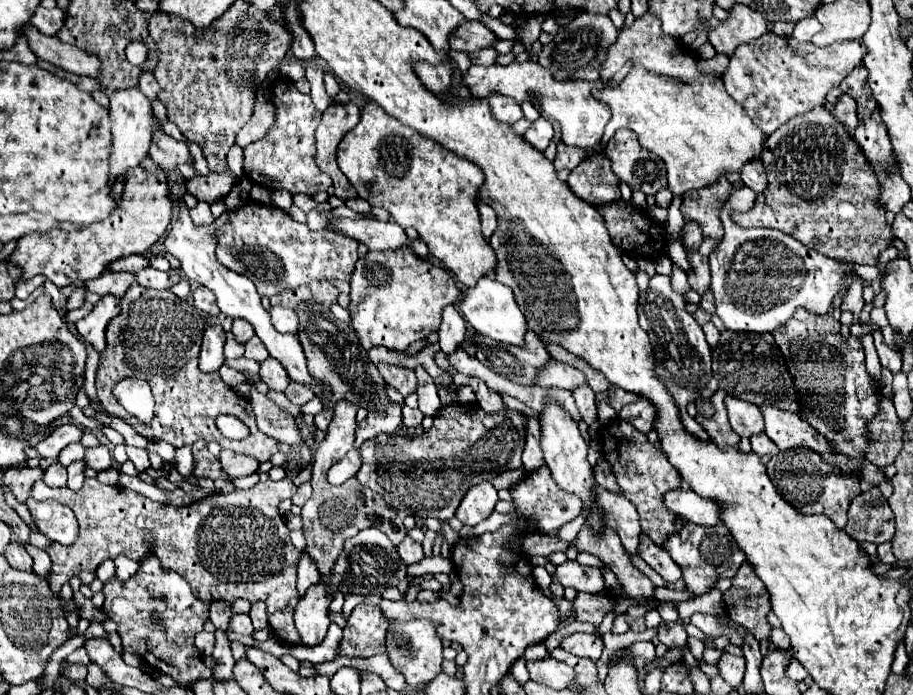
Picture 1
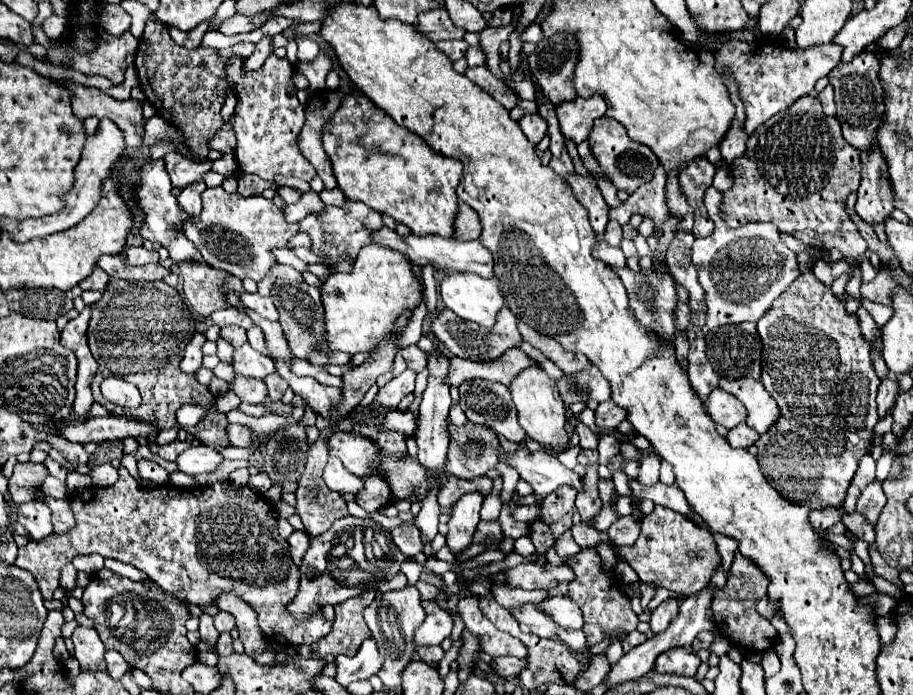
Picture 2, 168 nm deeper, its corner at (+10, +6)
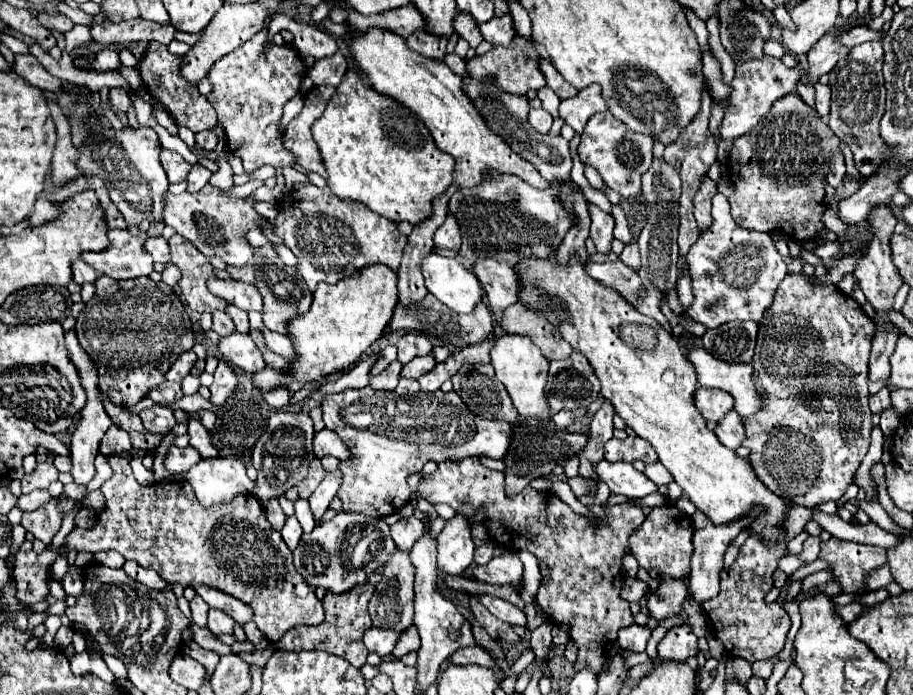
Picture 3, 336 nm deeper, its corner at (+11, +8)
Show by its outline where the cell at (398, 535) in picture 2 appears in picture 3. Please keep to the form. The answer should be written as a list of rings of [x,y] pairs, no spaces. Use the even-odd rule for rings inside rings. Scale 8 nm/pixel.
[[[410,517],[410,519],[400,519],[398,523],[394,523],[390,527],[390,533],[392,533],[392,539],[398,547],[402,549],[410,549],[422,535],[424,535],[424,523],[416,517]]]

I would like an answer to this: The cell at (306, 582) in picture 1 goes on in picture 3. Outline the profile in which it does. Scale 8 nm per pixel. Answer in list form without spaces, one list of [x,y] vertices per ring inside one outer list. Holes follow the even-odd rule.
[[[294,515],[286,519],[286,525],[282,527],[280,535],[282,535],[282,539],[286,541],[286,545],[288,545],[290,551],[296,549],[298,541],[300,541],[300,535],[302,535],[302,527],[300,527],[300,523],[298,523],[298,519],[296,519]]]

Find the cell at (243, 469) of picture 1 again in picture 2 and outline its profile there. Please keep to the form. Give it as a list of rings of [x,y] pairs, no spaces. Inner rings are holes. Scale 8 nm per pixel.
[[[191,445],[191,449],[183,451],[177,457],[177,467],[179,471],[187,475],[199,475],[199,473],[211,473],[221,465],[223,457],[207,445]]]

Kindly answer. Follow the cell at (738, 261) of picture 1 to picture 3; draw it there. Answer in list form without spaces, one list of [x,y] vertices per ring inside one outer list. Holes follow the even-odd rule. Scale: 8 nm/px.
[[[716,193],[712,199],[712,219],[712,225],[700,233],[700,239],[686,255],[694,293],[694,301],[686,309],[686,315],[706,329],[734,319],[760,321],[774,301],[776,287],[786,277],[786,263],[778,255],[768,233],[736,225],[730,215],[728,199],[722,193]],[[710,303],[714,303],[712,309],[708,309]]]

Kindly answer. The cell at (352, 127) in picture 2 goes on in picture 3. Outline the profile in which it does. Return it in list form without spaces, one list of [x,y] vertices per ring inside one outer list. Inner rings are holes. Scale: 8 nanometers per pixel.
[[[346,71],[336,93],[328,101],[324,115],[312,125],[312,137],[328,171],[328,187],[336,197],[364,203],[370,211],[390,221],[420,223],[432,213],[432,199],[452,185],[454,159],[440,151],[422,121],[398,101],[374,91],[356,71]]]

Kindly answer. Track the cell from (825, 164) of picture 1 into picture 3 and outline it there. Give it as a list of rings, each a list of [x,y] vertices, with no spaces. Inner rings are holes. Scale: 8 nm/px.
[[[796,93],[786,95],[774,103],[770,115],[762,117],[762,123],[754,127],[748,135],[742,135],[734,141],[728,163],[730,179],[734,183],[734,193],[728,197],[732,207],[732,217],[738,225],[754,231],[784,231],[796,241],[810,241],[822,229],[824,213],[824,187],[826,175],[830,169],[830,153],[840,151],[840,139],[822,123],[820,115],[810,109]]]

